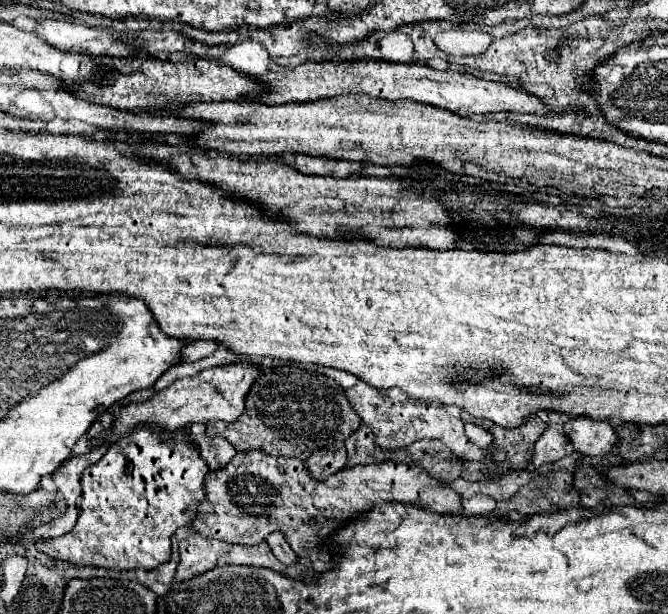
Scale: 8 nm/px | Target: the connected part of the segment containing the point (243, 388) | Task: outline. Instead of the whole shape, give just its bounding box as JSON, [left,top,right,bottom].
[110,363,260,433]

